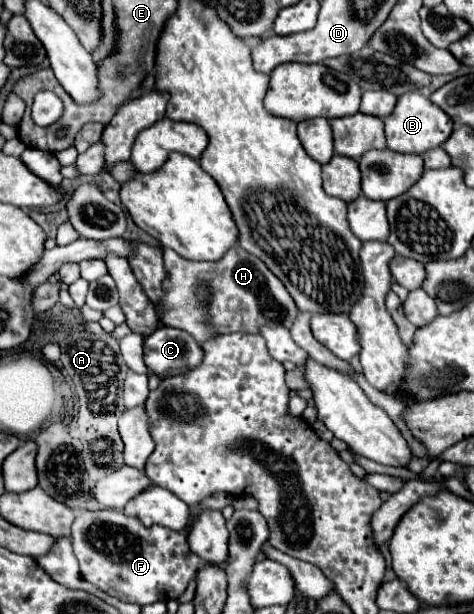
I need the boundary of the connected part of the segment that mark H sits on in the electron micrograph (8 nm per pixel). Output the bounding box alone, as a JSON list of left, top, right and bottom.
[161,246,299,344]

